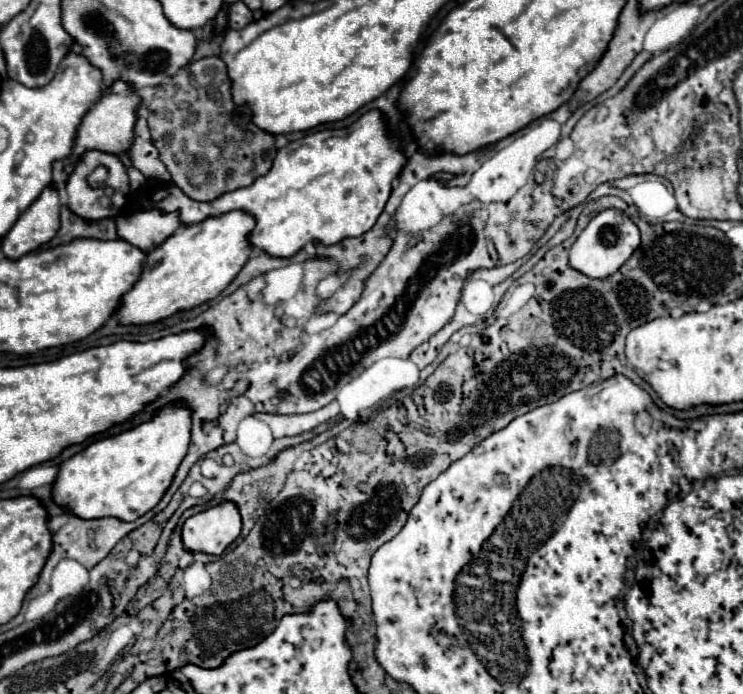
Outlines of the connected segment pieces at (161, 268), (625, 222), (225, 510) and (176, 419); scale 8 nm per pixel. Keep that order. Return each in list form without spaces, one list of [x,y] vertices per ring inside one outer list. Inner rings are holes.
[[[234,209],[220,217],[208,217],[200,223],[180,227],[166,243],[162,243],[162,247],[148,251],[148,261],[140,279],[134,283],[132,291],[122,297],[118,309],[120,323],[154,323],[180,309],[192,309],[214,299],[246,265],[254,249],[248,241],[254,225],[256,219],[248,211]]]
[[[606,209],[598,213],[588,227],[582,231],[582,235],[576,239],[576,243],[570,249],[570,267],[576,269],[578,273],[592,277],[592,279],[604,279],[614,275],[636,251],[640,245],[640,231],[638,227],[618,209]]]
[[[226,501],[222,505],[210,507],[208,511],[196,513],[190,519],[186,519],[186,523],[182,525],[182,543],[186,551],[202,551],[208,555],[222,555],[222,551],[240,535],[242,529],[242,517],[238,513],[238,509],[234,507],[234,503]]]
[[[168,405],[152,421],[116,437],[94,441],[58,467],[52,499],[80,519],[116,517],[134,521],[158,505],[190,443],[190,411]]]

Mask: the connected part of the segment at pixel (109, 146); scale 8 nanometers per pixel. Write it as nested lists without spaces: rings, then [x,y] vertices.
[[[122,81],[114,83],[106,91],[106,95],[94,107],[90,107],[90,111],[82,119],[74,141],[74,161],[80,159],[80,155],[90,149],[122,155],[122,151],[126,151],[126,143],[130,143],[130,131],[134,131],[134,115],[138,105],[140,105],[140,97],[134,93],[130,85]]]

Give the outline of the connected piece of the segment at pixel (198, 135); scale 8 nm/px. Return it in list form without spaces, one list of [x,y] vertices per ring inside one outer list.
[[[204,57],[204,59],[192,61],[190,65],[182,67],[176,75],[172,75],[170,79],[166,79],[166,81],[158,87],[158,91],[154,93],[154,97],[152,97],[150,105],[148,105],[148,127],[150,127],[150,135],[152,135],[152,145],[160,151],[160,159],[162,159],[162,163],[168,167],[168,171],[170,171],[170,175],[172,175],[172,183],[174,183],[176,187],[180,187],[180,189],[182,189],[190,199],[194,199],[194,201],[212,201],[212,199],[216,199],[216,197],[220,197],[220,195],[224,195],[224,193],[228,193],[228,191],[236,191],[236,189],[240,189],[240,187],[252,185],[260,175],[266,175],[266,173],[270,171],[272,161],[274,161],[274,155],[276,155],[276,151],[278,151],[276,145],[274,145],[276,135],[272,135],[272,133],[268,133],[268,131],[262,131],[262,129],[258,129],[254,123],[250,123],[252,111],[250,111],[248,107],[238,107],[238,105],[234,103],[230,87],[232,87],[232,81],[230,81],[230,77],[228,77],[226,63],[224,63],[220,57]]]

